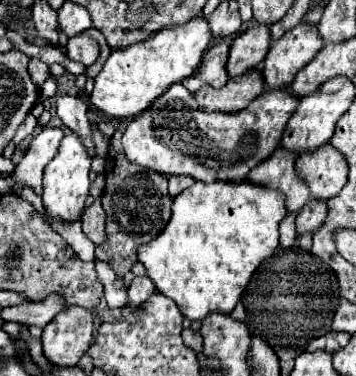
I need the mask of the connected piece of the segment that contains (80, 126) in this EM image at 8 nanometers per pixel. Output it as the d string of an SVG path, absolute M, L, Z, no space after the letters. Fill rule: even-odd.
M63 96L57 100L57 116L63 120L67 128L73 132L79 132L81 138L85 138L85 148L91 156L95 156L95 148L91 142L91 130L89 130L89 118L87 118L87 98L85 96Z

